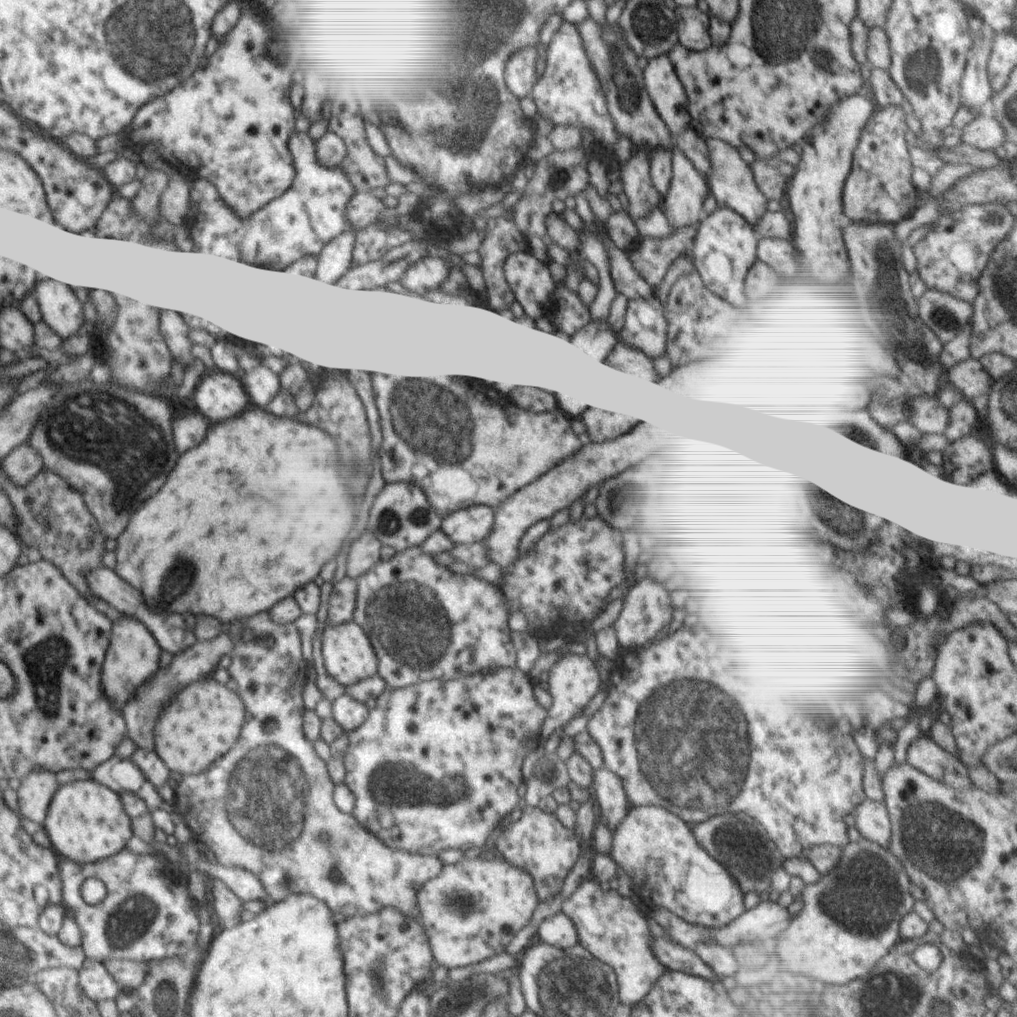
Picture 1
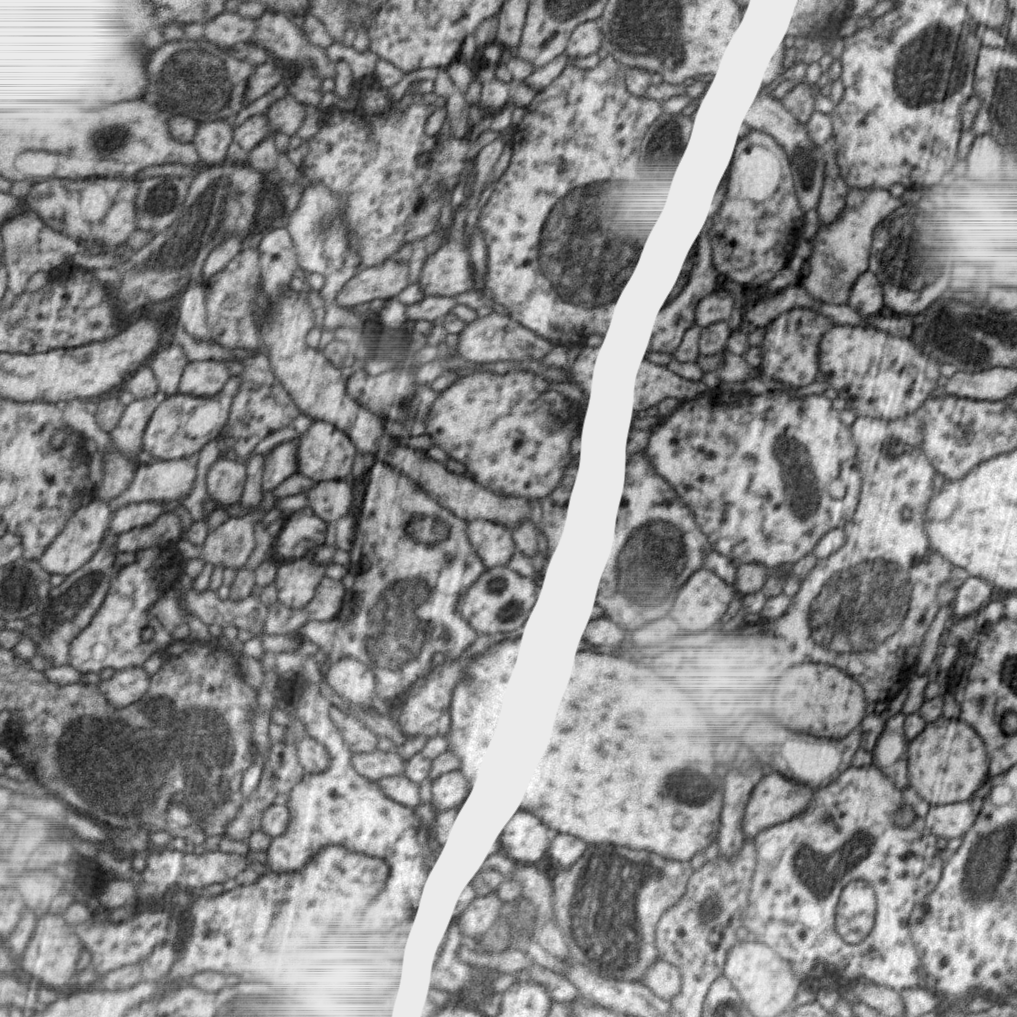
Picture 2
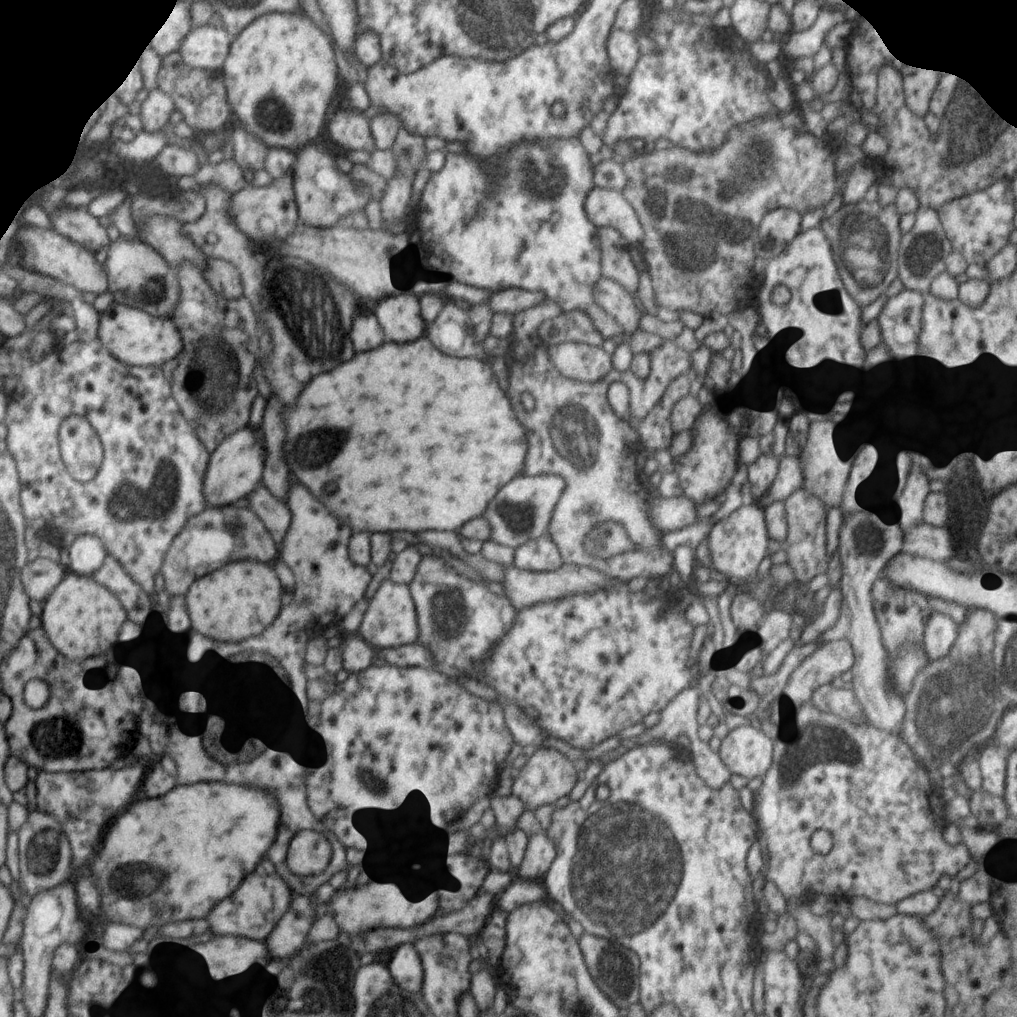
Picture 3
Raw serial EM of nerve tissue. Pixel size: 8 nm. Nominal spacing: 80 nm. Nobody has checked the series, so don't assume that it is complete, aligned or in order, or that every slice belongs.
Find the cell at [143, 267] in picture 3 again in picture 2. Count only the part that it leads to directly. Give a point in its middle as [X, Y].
[723, 1008]

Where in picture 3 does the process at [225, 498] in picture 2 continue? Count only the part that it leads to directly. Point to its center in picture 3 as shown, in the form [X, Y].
[790, 478]

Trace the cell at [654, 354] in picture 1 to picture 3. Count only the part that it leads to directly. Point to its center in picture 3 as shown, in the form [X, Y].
[761, 475]

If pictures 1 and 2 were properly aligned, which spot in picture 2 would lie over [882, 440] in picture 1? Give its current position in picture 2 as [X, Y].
[303, 194]

